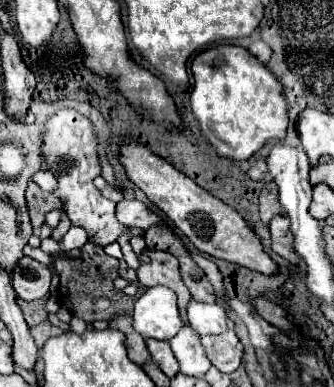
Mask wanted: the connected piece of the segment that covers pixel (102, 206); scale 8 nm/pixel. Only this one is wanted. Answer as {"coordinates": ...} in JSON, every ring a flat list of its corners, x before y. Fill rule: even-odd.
{"coordinates":[[57,110,45,120,41,140,43,160,49,164,49,172,57,178,53,194,63,202,63,208,71,222,75,226,83,226,89,234,89,240,99,246,117,242,121,234,129,232,129,226,121,224,115,218,115,202,105,198,93,184,93,180,101,174,101,162,97,156,97,130,93,122,77,110]]}

